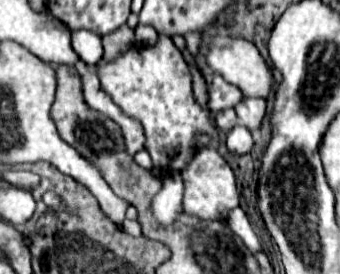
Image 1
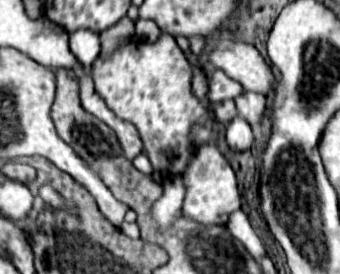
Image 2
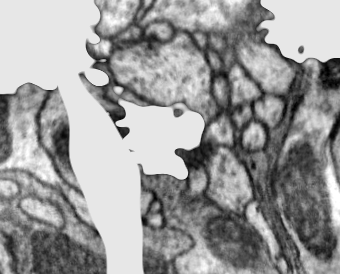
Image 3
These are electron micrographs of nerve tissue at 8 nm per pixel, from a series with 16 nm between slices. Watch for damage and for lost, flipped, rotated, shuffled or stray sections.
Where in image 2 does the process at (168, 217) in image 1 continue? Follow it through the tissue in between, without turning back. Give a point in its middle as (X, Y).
(168, 207)

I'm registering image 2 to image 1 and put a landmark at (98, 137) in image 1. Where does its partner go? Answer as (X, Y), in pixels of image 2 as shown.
(94, 140)

